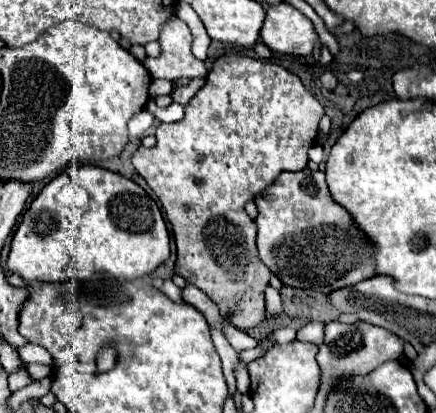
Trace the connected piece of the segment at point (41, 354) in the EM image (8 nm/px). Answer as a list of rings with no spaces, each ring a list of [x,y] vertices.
[[[27,343],[27,345],[18,348],[17,351],[19,359],[21,359],[23,363],[45,363],[45,365],[51,365],[49,353],[45,353],[45,349],[39,347],[39,345]]]

